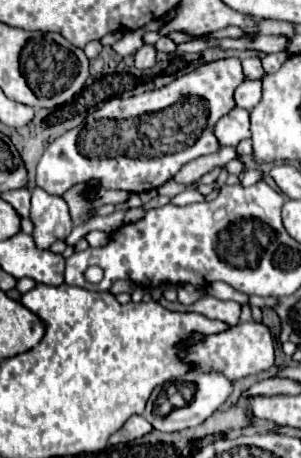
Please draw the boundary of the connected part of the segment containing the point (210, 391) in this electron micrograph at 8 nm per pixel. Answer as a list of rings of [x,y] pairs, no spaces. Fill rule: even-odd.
[[[188,372],[180,380],[192,382],[196,386],[192,402],[182,408],[172,408],[172,412],[166,416],[152,414],[152,406],[148,406],[142,416],[154,426],[154,430],[176,432],[190,426],[198,426],[212,412],[216,412],[232,392],[232,382],[218,372]]]

